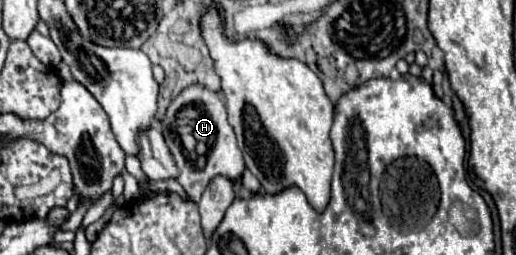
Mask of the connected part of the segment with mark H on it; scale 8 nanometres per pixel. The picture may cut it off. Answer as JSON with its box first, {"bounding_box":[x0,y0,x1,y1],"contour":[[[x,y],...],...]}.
{"bounding_box":[162,85,246,203],"contour":[[[192,85],[184,89],[168,107],[166,117],[162,119],[162,135],[170,147],[174,161],[180,169],[178,183],[184,187],[188,197],[198,203],[206,185],[214,177],[230,177],[236,185],[236,197],[240,197],[242,175],[246,171],[242,151],[236,145],[234,129],[226,119],[226,105],[220,101],[220,95],[204,89],[202,85]]]}

